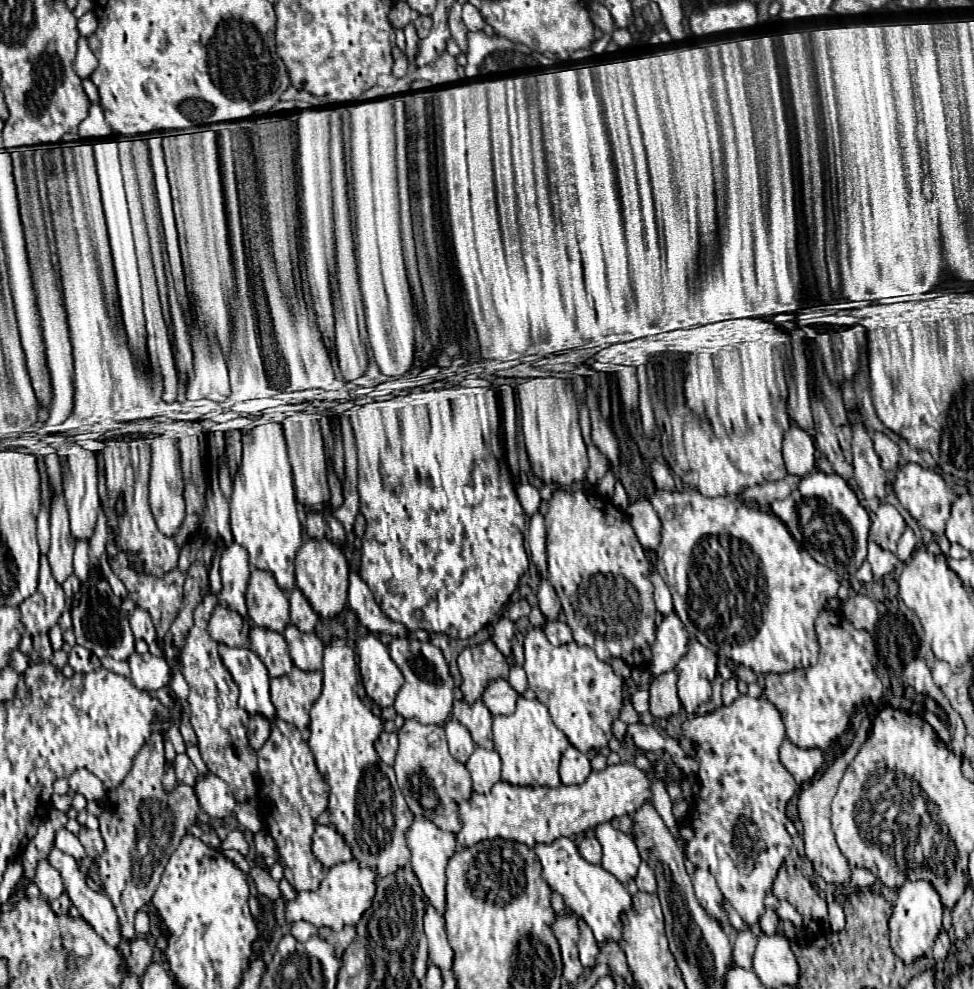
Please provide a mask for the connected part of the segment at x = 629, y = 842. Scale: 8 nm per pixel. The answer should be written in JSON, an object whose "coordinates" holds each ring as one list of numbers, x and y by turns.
{"coordinates":[[610,822,596,826,596,838,604,850,602,868,614,874,622,884,626,884,630,878,636,878,640,854,634,840,628,834,612,828]]}

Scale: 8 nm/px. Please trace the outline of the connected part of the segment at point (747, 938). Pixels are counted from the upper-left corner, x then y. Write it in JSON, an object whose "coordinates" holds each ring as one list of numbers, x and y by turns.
{"coordinates":[[746,926,744,930,738,932,736,936,736,942,734,942,734,956,732,960,746,968,746,970,752,970,752,954,756,950,756,936,750,932,750,928]]}

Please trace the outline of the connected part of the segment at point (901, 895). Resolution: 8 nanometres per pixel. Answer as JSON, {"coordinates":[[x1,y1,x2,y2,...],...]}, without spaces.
{"coordinates":[[924,880,904,882,904,886,898,890,898,900,894,904,888,928,890,928,890,946,904,964,912,964,914,960,930,954,934,940,942,928,942,902,934,886]]}

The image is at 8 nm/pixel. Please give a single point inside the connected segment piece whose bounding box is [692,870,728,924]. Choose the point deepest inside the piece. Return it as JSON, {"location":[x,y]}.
{"location":[707,891]}

